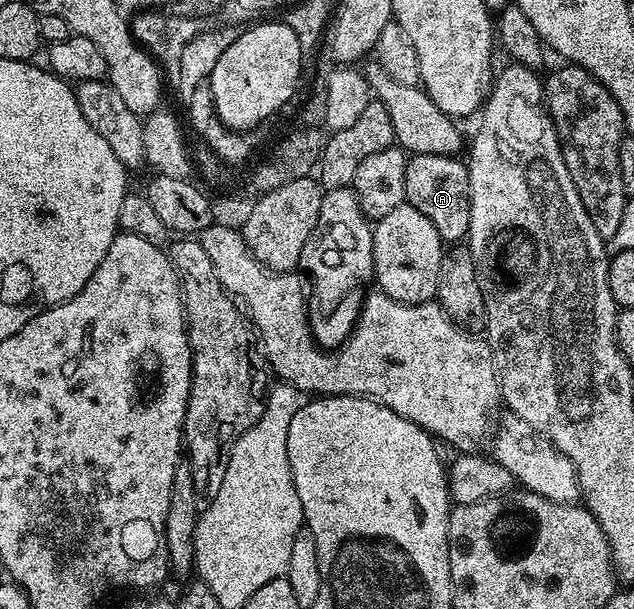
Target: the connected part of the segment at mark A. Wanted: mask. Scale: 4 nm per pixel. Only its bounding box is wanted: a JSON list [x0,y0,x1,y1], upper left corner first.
[404,153,470,243]

